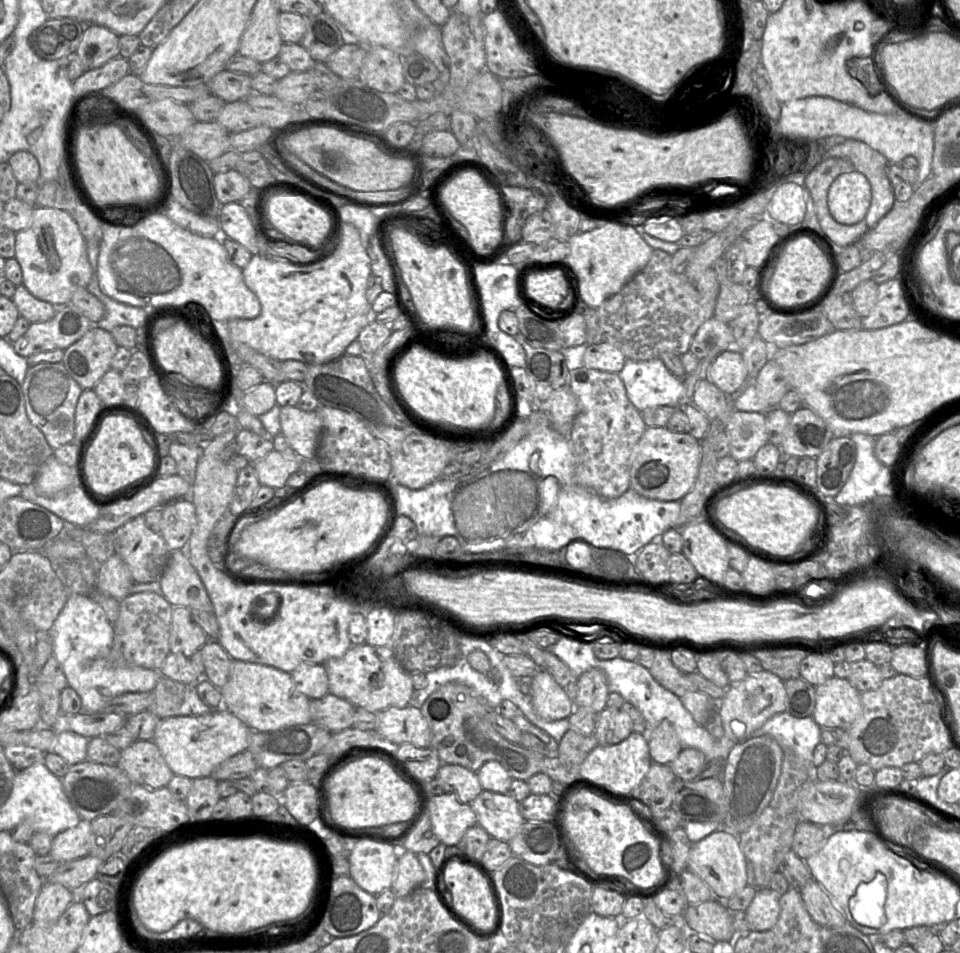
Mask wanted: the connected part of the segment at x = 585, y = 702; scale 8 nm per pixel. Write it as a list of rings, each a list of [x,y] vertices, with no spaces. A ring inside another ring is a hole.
[[[593,668],[581,674],[577,681],[575,706],[591,709],[599,714],[606,707],[610,693],[605,673]]]

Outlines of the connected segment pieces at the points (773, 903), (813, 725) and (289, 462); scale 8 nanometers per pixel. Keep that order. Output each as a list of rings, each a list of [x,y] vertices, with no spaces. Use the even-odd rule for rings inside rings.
[[[770,888],[758,889],[745,911],[750,931],[768,931],[777,923],[780,915],[779,897]]]
[[[788,711],[780,712],[769,718],[752,737],[769,735],[784,751],[792,751],[809,770],[809,779],[815,779],[813,753],[821,742],[821,727],[812,716],[796,717]]]
[[[272,450],[264,458],[254,463],[254,468],[261,485],[274,489],[281,488],[291,474],[299,471],[304,458],[294,453],[281,454]]]

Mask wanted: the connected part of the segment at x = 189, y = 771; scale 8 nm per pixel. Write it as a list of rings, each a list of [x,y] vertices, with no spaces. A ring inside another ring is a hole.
[[[220,707],[200,716],[160,719],[153,741],[174,775],[196,780],[210,777],[224,761],[246,751],[252,741],[252,730],[233,713]]]

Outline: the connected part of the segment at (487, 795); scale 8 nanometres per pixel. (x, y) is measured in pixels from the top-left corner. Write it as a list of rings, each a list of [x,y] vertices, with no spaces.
[[[483,790],[470,804],[477,824],[491,838],[509,842],[525,822],[520,804],[508,794]]]

